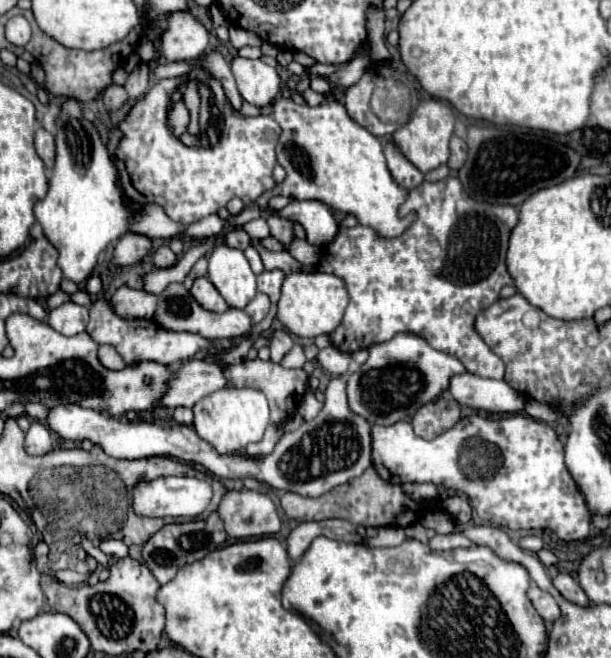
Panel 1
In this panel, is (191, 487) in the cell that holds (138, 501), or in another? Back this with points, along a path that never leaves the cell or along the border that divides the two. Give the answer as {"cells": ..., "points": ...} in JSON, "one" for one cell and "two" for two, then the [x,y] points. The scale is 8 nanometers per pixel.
{"cells":"one","points":[[164,495],[191,493]]}

